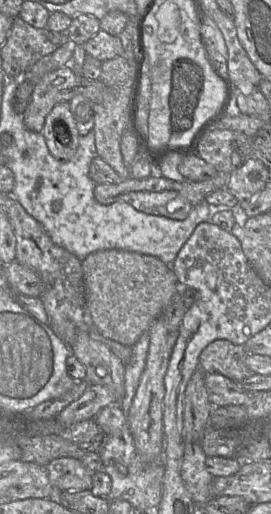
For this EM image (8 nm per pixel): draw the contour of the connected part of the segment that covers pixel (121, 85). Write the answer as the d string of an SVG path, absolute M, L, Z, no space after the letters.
M124 56L102 62L99 80L107 87L106 97L103 102L93 104L95 146L97 154L109 164L123 179L130 177L130 168L125 164L120 149L121 137L128 128L128 102L133 82L133 60L127 60Z

